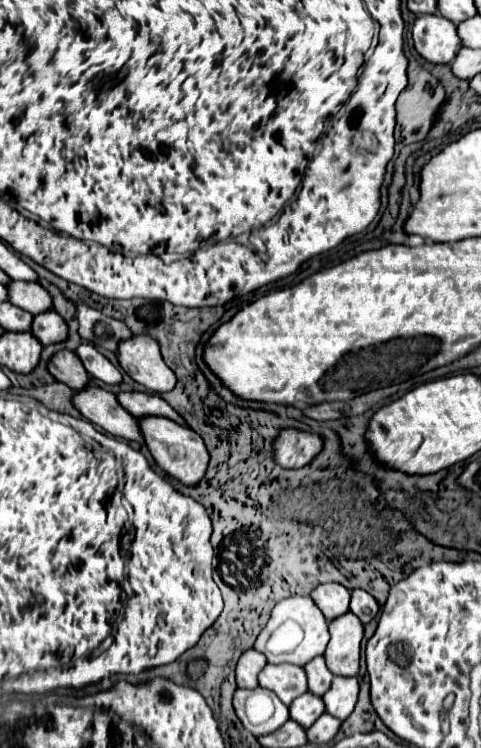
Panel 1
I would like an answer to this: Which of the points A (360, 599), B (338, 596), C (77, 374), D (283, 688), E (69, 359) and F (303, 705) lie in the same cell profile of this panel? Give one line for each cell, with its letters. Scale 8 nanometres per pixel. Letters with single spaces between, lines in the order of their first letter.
A
B
C E
D
F

